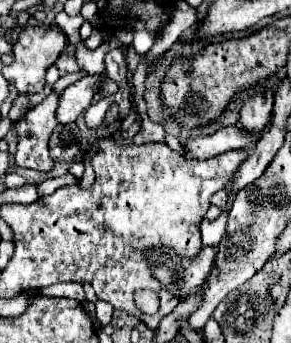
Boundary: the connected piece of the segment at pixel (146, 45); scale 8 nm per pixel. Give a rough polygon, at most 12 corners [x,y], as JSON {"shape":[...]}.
{"shape":[[144,24],[133,29],[132,45],[143,55],[154,44],[154,38]]}

